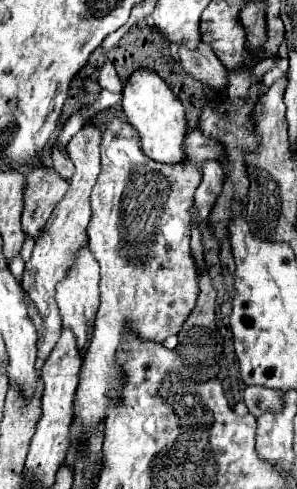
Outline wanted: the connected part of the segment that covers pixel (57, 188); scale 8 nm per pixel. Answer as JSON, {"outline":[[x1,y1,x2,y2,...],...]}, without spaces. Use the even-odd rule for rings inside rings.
{"outline":[[37,164,27,174,27,190,25,190,25,210,23,210,23,232,31,234,33,238,39,238,41,228,51,216,51,210,57,206,57,202,65,196,69,184,65,178,61,178,57,172,43,172,43,164]]}

